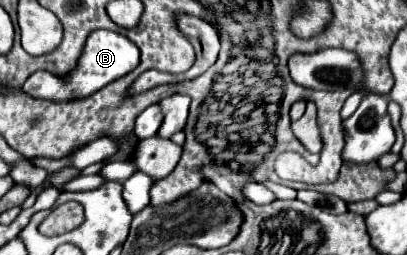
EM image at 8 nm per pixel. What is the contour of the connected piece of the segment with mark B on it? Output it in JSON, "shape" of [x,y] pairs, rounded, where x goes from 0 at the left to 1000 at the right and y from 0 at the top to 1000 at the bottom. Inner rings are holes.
{"shape":[[[233,118],[219,133],[214,173],[204,188],[204,212],[189,235],[189,259],[170,275],[160,298],[140,298],[125,282],[86,282],[57,337],[57,353],[81,384],[106,384],[125,400],[179,400],[204,392],[233,361],[243,361],[253,337],[302,306],[322,275],[332,275],[342,251],[342,188],[302,133],[287,133],[278,118]]]}

